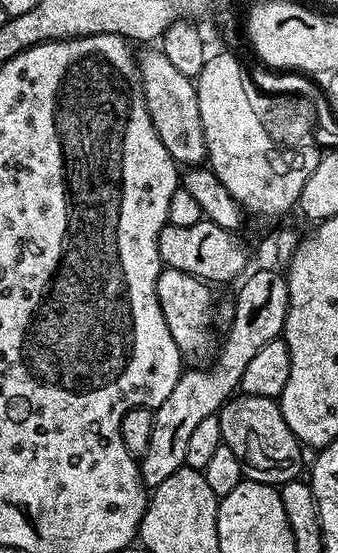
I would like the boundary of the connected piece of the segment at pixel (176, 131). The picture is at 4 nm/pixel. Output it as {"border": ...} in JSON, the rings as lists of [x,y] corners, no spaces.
{"border":[[[149,46],[145,53],[140,53],[139,67],[141,70],[141,85],[147,102],[147,110],[151,114],[151,122],[167,150],[181,166],[201,166],[206,163],[207,153],[205,139],[203,138],[203,122],[199,122],[199,98],[197,97],[197,85],[188,76],[169,61],[167,54],[161,52],[160,47]]]}

